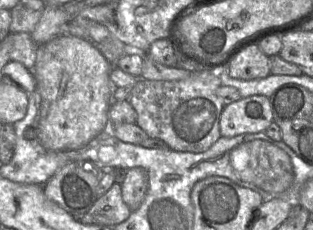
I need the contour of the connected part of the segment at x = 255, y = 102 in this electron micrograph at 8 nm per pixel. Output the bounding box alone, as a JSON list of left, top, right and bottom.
[219,95,273,137]

